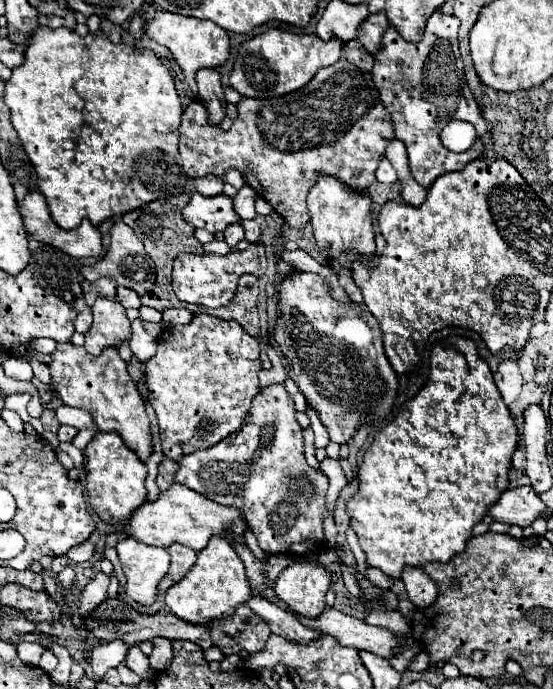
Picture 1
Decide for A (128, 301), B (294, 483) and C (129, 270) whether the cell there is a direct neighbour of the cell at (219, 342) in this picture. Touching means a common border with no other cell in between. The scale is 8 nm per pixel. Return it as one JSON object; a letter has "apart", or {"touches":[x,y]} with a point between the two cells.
{"A":"apart","B":{"touches":[226,437]},"C":"apart"}

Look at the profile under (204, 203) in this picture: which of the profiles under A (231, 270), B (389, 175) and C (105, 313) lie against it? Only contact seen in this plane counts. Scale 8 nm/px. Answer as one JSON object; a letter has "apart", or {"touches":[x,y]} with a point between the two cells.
{"A":"apart","B":"apart","C":"apart"}

